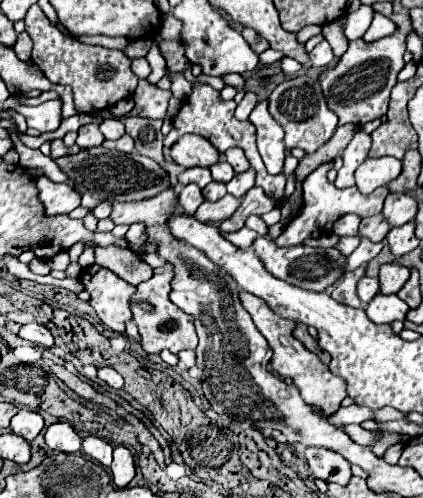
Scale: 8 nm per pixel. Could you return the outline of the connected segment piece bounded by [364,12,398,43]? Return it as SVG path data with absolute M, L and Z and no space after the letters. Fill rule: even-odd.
M375 12L374 19L372 19L372 25L368 27L368 31L364 33L364 41L376 41L376 39L382 39L386 35L392 35L398 27L388 19L384 17L382 13Z

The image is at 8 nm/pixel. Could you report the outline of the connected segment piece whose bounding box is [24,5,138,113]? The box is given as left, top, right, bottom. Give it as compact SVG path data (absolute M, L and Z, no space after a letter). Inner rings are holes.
M34 5L26 13L24 23L26 23L28 35L34 41L32 61L42 69L42 73L52 83L72 87L74 107L80 113L102 111L102 109L116 105L120 99L132 97L138 77L130 71L130 59L124 55L124 51L104 49L98 45L86 45L86 43L80 43L80 41L64 35L56 25L52 25L48 21L48 17L42 13L42 9L38 5Z

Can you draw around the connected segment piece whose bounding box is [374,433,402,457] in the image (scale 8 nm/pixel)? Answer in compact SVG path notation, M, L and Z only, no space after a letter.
M382 433L382 439L374 445L374 453L382 457L384 451L386 451L390 445L400 443L400 441L402 441L402 435L400 435L400 433Z

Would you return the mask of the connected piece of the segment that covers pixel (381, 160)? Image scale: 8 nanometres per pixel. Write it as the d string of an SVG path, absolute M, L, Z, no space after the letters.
M378 157L378 159L366 159L356 169L356 187L368 195L374 189L388 185L392 179L396 179L402 171L402 163L392 157Z

